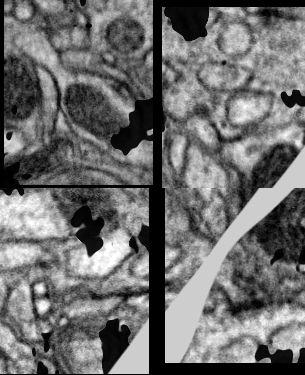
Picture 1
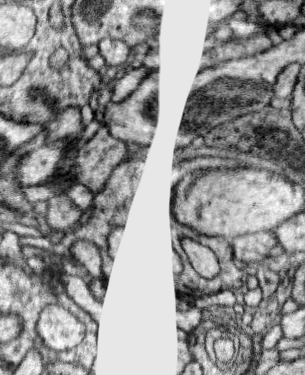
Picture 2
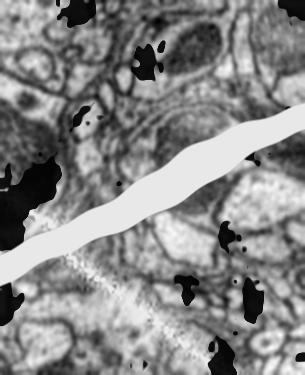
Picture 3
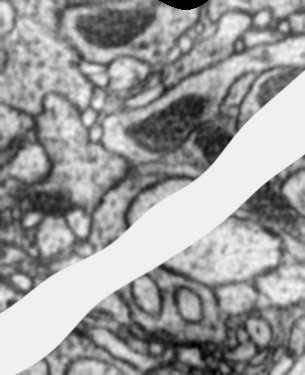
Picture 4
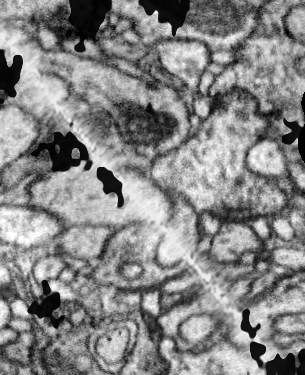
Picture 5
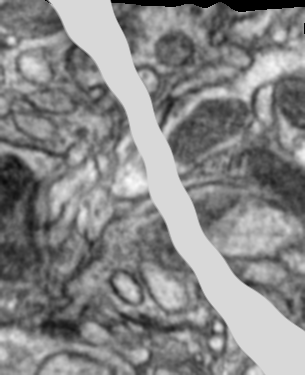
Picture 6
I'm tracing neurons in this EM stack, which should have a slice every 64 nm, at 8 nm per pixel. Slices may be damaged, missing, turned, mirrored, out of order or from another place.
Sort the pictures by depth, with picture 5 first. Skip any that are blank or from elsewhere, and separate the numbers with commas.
5, 4, 2, 6, 1, 3

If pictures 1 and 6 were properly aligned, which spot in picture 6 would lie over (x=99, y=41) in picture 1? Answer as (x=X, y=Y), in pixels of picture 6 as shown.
(x=200, y=55)

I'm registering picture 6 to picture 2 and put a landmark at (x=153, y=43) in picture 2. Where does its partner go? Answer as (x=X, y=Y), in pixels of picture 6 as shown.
(x=180, y=73)

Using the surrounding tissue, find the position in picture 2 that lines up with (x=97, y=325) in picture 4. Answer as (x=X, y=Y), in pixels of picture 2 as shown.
(x=69, y=273)

